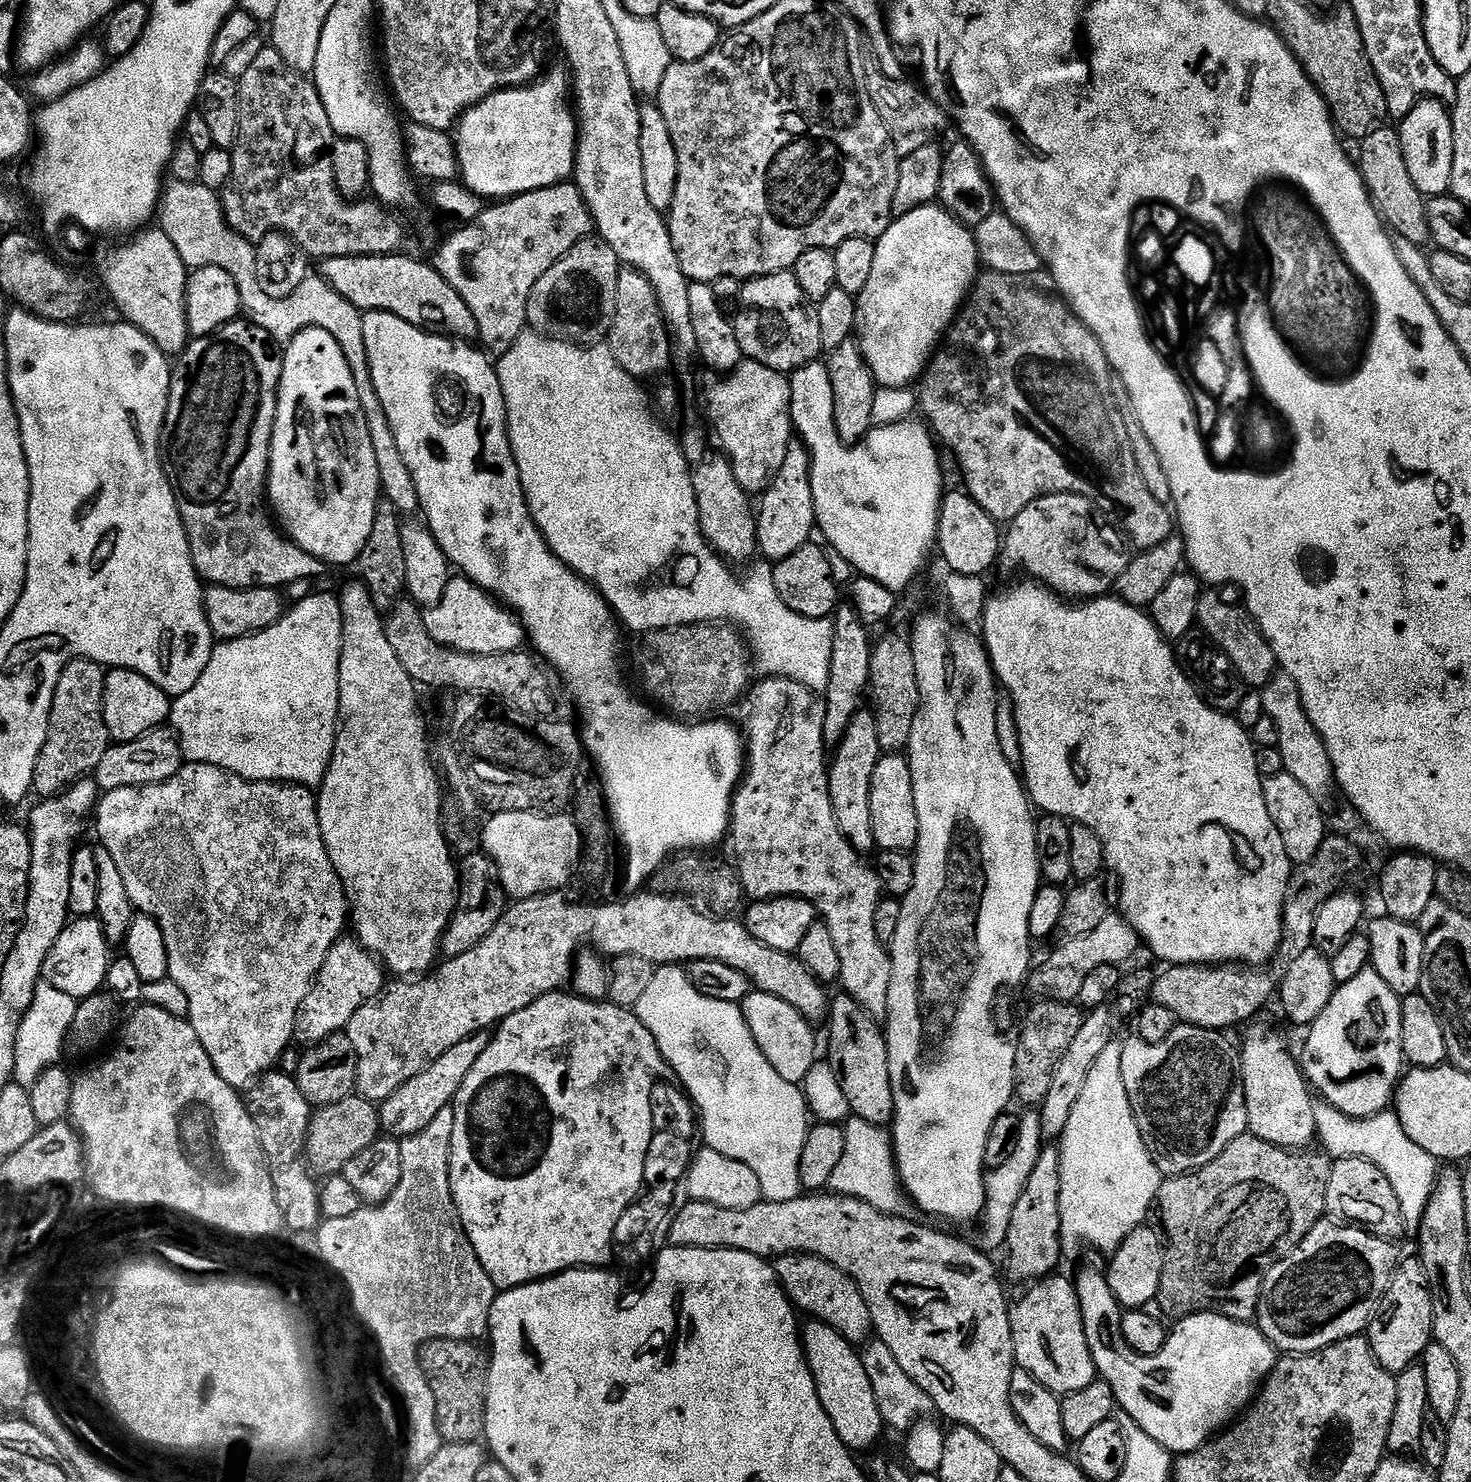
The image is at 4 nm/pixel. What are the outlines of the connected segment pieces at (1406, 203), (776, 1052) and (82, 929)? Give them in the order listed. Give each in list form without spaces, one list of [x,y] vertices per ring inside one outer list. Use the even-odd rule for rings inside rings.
[[[1381,126],[1373,130],[1365,140],[1359,141],[1360,160],[1358,156],[1358,167],[1360,177],[1364,179],[1364,186],[1368,189],[1369,197],[1373,204],[1376,205],[1376,211],[1380,213],[1385,225],[1396,236],[1406,238],[1406,242],[1424,246],[1429,243],[1428,219],[1426,218],[1426,198],[1414,186],[1410,179],[1410,166],[1406,166],[1406,154],[1402,154],[1402,138],[1395,127]]]
[[[749,991],[742,1007],[750,1033],[754,1034],[754,1042],[758,1042],[758,1050],[766,1054],[766,1062],[770,1062],[786,1082],[803,1085],[806,1074],[810,1074],[810,1066],[818,1063],[816,1032],[812,1029],[815,1027],[805,1016],[798,1014],[790,1002],[782,1002],[782,998],[769,992]]]
[[[76,918],[64,929],[54,942],[50,954],[44,963],[43,979],[50,986],[70,994],[77,1002],[84,1002],[87,996],[95,997],[99,988],[105,987],[110,963],[110,945],[104,936],[100,921],[95,918]]]

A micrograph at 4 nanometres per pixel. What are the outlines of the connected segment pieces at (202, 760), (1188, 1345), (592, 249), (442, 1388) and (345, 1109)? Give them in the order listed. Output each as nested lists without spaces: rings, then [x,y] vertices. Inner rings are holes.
[[[298,578],[298,582],[290,582],[283,589],[285,601],[300,600],[289,607],[274,625],[261,632],[254,632],[246,638],[226,640],[217,643],[210,654],[210,662],[206,662],[206,670],[202,670],[202,678],[186,690],[186,694],[172,700],[170,728],[180,743],[180,753],[189,764],[209,764],[218,766],[230,774],[238,774],[244,780],[261,780],[262,782],[279,782],[281,784],[300,784],[304,788],[319,789],[326,778],[326,770],[330,766],[330,758],[334,754],[336,729],[340,722],[340,695],[338,694],[338,666],[342,654],[342,612],[339,599],[332,596],[312,596],[317,585],[306,578]]]
[[[1084,1268],[1074,1276],[1074,1283],[1078,1306],[1082,1310],[1082,1326],[1086,1330],[1086,1346],[1090,1346],[1097,1377],[1110,1386],[1119,1411],[1130,1414],[1130,1418],[1134,1418],[1134,1422],[1138,1422],[1138,1426],[1142,1426],[1142,1430],[1146,1430],[1146,1434],[1150,1434],[1150,1438],[1154,1438],[1154,1442],[1161,1444],[1168,1452],[1193,1452],[1208,1443],[1225,1427],[1226,1422],[1251,1405],[1258,1386],[1263,1385],[1268,1373],[1276,1367],[1277,1349],[1272,1347],[1259,1328],[1213,1312],[1187,1316],[1171,1329],[1158,1354],[1140,1356],[1122,1334],[1122,1309],[1110,1290],[1107,1275],[1101,1269],[1099,1272],[1096,1268]]]
[[[579,240],[534,286],[528,303],[527,327],[550,340],[571,344],[599,344],[614,322],[614,302],[618,302],[618,274],[622,265],[618,254],[605,240]]]
[[[427,1340],[420,1348],[418,1359],[421,1364],[421,1370],[424,1371],[426,1382],[430,1386],[430,1394],[434,1394],[434,1406],[436,1407],[436,1425],[440,1431],[440,1438],[444,1444],[475,1444],[484,1434],[484,1395],[488,1389],[488,1376],[472,1376],[468,1372],[468,1364],[472,1364],[472,1342],[466,1340]]]
[[[353,1094],[342,1098],[342,1102],[334,1102],[325,1108],[317,1107],[308,1127],[307,1163],[311,1171],[321,1177],[343,1173],[346,1162],[362,1154],[362,1150],[377,1140],[381,1132],[379,1107],[365,1096]]]

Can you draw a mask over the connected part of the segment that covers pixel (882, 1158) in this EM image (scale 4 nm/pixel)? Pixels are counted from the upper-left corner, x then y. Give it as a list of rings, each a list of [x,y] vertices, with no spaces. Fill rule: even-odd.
[[[852,1116],[843,1121],[846,1147],[834,1175],[830,1177],[828,1188],[837,1196],[849,1196],[855,1200],[874,1206],[887,1216],[901,1216],[903,1220],[916,1220],[918,1209],[908,1197],[904,1184],[900,1181],[900,1172],[896,1168],[896,1154],[892,1138],[887,1127],[871,1124],[862,1118]]]

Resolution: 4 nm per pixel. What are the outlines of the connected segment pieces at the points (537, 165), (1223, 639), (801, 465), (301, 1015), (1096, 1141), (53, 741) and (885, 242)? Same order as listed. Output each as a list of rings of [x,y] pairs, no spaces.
[[[556,68],[553,72],[545,71],[531,84],[502,88],[469,108],[460,117],[454,129],[458,176],[474,195],[488,202],[499,202],[563,184],[575,173],[578,125],[574,104],[570,99],[570,76],[561,68]]]
[[[1204,590],[1200,593],[1196,611],[1196,623],[1199,631],[1210,637],[1212,643],[1223,653],[1227,663],[1249,689],[1263,690],[1278,672],[1274,650],[1270,646],[1270,642],[1266,642],[1262,630],[1256,625],[1255,618],[1248,613],[1247,607],[1241,606],[1239,603],[1237,603],[1238,605],[1231,604],[1230,601],[1223,600],[1216,592],[1219,591]]]
[[[793,442],[789,446],[786,459],[782,462],[782,470],[778,470],[774,482],[764,489],[759,500],[756,512],[756,543],[759,555],[768,562],[790,558],[794,550],[808,543],[810,530],[816,526],[812,459],[803,442]]]
[[[355,938],[338,939],[336,945],[330,950],[330,954],[326,954],[326,962],[322,962],[322,970],[316,975],[311,990],[300,1003],[300,1009],[296,1015],[296,1030],[299,1039],[304,1039],[305,1045],[311,1046],[320,1044],[326,1038],[343,1033],[347,1029],[350,1018],[354,1018],[354,1014],[358,1014],[360,1007],[370,998],[377,996],[385,987],[384,976],[386,977],[386,972],[381,961],[363,948],[359,940]]]
[[[1112,1043],[1102,1050],[1098,1062],[1094,1062],[1094,1070],[1090,1070],[1090,1078],[1086,1078],[1086,1086],[1082,1086],[1082,1095],[1070,1114],[1070,1122],[1066,1122],[1066,1130],[1058,1141],[1060,1150],[1060,1251],[1065,1257],[1076,1256],[1083,1248],[1093,1248],[1096,1252],[1111,1254],[1118,1250],[1118,1246],[1124,1239],[1145,1223],[1148,1211],[1153,1211],[1156,1195],[1160,1189],[1162,1179],[1154,1158],[1148,1152],[1146,1142],[1138,1130],[1138,1122],[1132,1116],[1130,1098],[1126,1094],[1126,1082],[1122,1082],[1122,1047],[1119,1043]]]
[[[72,660],[62,670],[58,686],[54,690],[54,702],[50,710],[50,722],[42,754],[38,754],[38,766],[34,770],[32,787],[40,798],[58,796],[77,780],[91,777],[102,754],[110,746],[102,698],[106,672],[93,660]]]
[[[936,202],[922,205],[905,216],[895,217],[886,234],[882,234],[875,245],[872,273],[865,288],[856,297],[854,339],[879,387],[906,388],[915,385],[924,375],[934,350],[940,347],[952,321],[963,309],[982,268],[980,255],[973,229],[956,220],[952,213]]]

